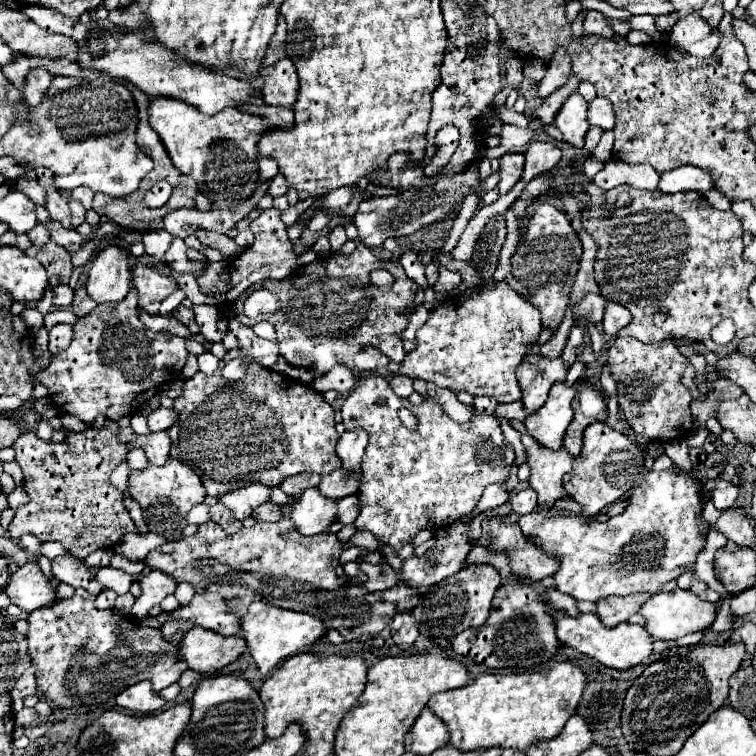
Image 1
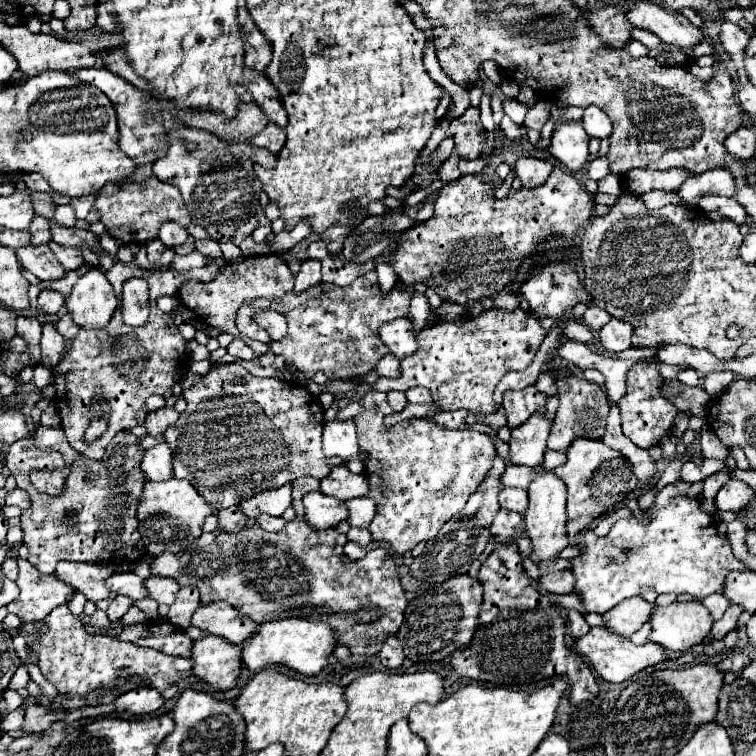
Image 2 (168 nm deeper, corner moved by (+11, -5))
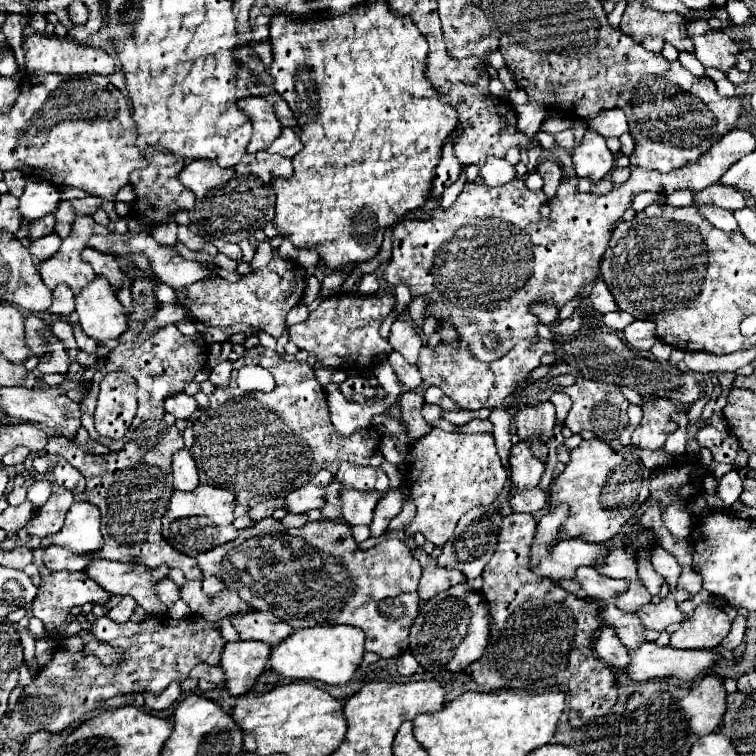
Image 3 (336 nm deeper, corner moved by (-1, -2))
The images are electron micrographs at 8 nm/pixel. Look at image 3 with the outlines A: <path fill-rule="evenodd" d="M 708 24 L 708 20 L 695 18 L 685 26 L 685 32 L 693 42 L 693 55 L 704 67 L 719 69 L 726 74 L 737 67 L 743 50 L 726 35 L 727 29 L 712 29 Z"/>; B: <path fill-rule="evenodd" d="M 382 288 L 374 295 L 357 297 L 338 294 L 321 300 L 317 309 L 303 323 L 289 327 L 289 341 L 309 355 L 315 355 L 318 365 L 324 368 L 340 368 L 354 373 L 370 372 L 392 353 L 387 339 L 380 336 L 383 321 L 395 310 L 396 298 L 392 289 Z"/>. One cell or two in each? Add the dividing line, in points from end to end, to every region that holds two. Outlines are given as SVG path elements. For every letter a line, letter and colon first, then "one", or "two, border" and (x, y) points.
A: one
B: one

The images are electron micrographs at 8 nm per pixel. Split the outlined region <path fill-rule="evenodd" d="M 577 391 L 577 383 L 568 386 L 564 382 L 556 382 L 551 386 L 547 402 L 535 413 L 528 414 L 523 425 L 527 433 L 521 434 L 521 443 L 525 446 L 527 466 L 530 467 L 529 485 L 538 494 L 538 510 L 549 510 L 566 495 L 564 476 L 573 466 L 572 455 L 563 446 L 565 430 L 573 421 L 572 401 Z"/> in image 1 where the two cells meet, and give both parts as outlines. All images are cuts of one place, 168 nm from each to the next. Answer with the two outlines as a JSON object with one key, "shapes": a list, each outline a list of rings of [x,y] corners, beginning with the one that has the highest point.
{"shapes":[[[[556,382],[551,386],[547,402],[543,407],[533,414],[528,414],[522,421],[527,434],[541,447],[553,451],[564,447],[565,430],[573,421],[572,401],[576,391],[577,383],[568,386],[564,382]]],[[[527,433],[520,439],[531,471],[529,485],[538,494],[538,510],[552,509],[566,495],[564,476],[572,469],[572,455],[564,447],[555,451],[543,448]]]]}

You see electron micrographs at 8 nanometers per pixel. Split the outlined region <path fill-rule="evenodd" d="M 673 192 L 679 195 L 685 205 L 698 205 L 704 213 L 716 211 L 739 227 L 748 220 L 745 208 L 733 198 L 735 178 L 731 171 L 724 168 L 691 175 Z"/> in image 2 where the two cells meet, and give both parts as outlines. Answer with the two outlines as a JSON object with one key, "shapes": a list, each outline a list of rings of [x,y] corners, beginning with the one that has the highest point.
{"shapes":[[[[715,168],[703,174],[689,176],[673,192],[679,195],[685,205],[694,206],[698,204],[703,196],[722,195],[733,197],[735,194],[735,178],[731,171],[724,168]]],[[[722,195],[703,196],[697,205],[704,213],[716,211],[716,213],[725,216],[725,219],[732,220],[739,227],[741,224],[746,224],[748,220],[745,208],[736,202],[733,197]]]]}

